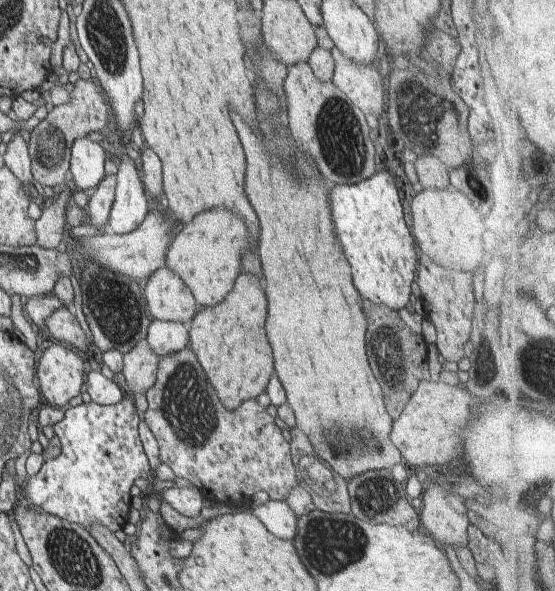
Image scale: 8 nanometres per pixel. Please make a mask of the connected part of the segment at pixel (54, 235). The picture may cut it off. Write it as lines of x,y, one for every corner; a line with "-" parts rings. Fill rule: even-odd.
71,185
64,187
61,195
52,205
43,209
40,219
35,225
37,234
36,245
40,248
57,248
62,241
62,235
68,225
65,221
67,205
72,202
73,189

